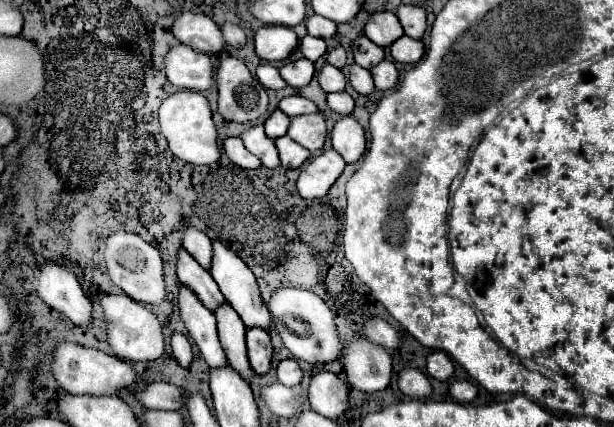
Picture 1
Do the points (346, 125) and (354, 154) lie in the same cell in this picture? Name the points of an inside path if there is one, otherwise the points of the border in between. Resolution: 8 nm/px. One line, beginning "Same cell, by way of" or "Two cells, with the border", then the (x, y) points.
Same cell, by way of (352, 140)

